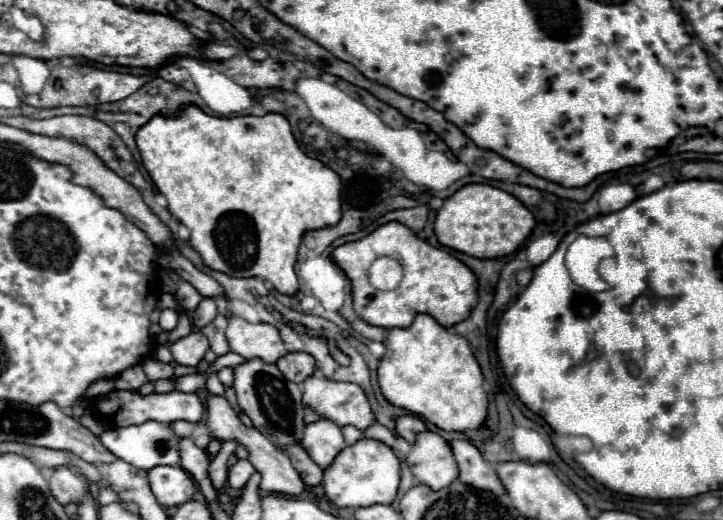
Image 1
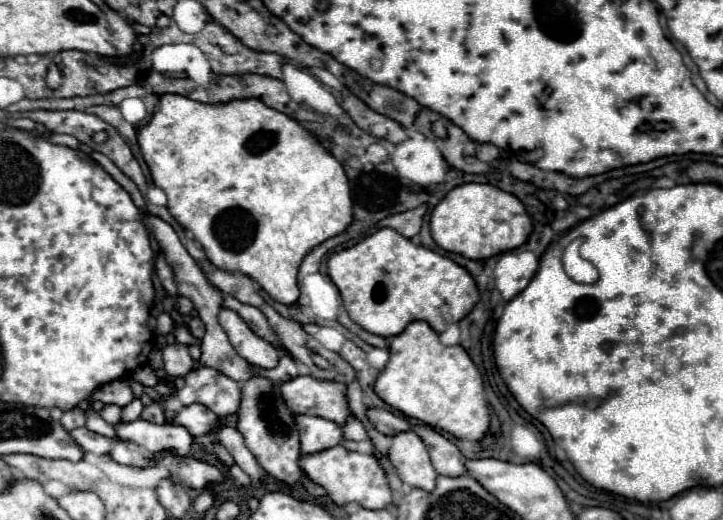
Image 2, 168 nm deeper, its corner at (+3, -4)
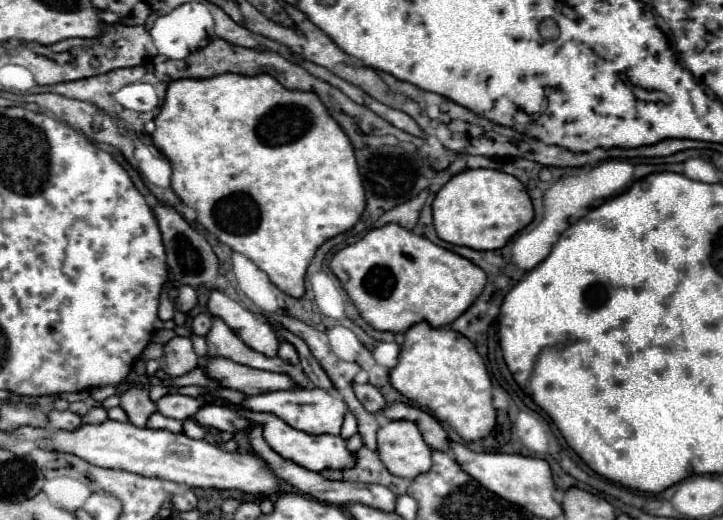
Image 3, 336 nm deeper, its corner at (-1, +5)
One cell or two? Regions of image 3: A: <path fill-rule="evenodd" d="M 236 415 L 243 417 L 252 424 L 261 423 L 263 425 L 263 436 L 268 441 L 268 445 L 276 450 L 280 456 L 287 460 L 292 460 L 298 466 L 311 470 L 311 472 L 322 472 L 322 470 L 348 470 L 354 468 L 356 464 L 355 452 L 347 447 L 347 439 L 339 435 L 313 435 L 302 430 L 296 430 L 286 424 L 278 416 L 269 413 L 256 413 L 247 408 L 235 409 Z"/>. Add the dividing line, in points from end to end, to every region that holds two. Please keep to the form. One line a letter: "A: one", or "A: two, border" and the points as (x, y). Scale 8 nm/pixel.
A: one

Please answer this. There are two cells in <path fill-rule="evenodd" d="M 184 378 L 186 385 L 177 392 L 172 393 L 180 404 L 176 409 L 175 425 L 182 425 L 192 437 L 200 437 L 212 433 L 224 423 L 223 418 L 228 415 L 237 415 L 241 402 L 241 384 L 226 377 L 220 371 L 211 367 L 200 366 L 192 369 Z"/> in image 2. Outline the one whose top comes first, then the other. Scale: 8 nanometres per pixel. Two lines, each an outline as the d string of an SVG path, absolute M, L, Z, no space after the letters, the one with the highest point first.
M211 367L192 369L184 378L186 385L172 393L184 408L188 405L204 405L218 417L237 415L241 402L241 384Z
M199 404L188 405L184 408L178 407L173 422L175 425L185 427L188 433L195 438L214 432L223 423L223 418L218 417L211 409Z

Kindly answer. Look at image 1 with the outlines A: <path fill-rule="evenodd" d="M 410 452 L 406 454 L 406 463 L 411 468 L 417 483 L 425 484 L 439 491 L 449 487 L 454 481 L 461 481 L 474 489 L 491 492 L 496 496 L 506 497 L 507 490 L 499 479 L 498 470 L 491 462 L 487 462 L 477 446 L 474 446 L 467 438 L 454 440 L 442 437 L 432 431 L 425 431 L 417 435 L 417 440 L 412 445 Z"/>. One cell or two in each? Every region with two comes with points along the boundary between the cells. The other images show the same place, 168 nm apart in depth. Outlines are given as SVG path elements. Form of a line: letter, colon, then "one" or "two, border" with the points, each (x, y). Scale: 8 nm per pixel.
A: two, border (450, 439), (450, 449), (458, 467), (459, 479)

